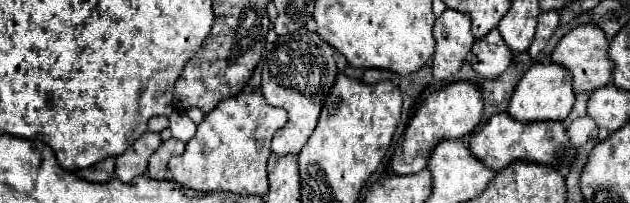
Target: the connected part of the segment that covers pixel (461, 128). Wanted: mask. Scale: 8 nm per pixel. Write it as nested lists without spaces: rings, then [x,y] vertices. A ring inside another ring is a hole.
[[[457,81],[441,87],[439,91],[433,91],[421,107],[415,111],[411,117],[405,135],[401,143],[397,145],[393,157],[391,157],[391,167],[397,175],[409,175],[409,173],[419,173],[425,169],[425,161],[429,157],[429,151],[443,139],[463,139],[465,135],[473,133],[475,125],[481,121],[483,115],[483,99],[481,91],[475,83],[469,81]]]

